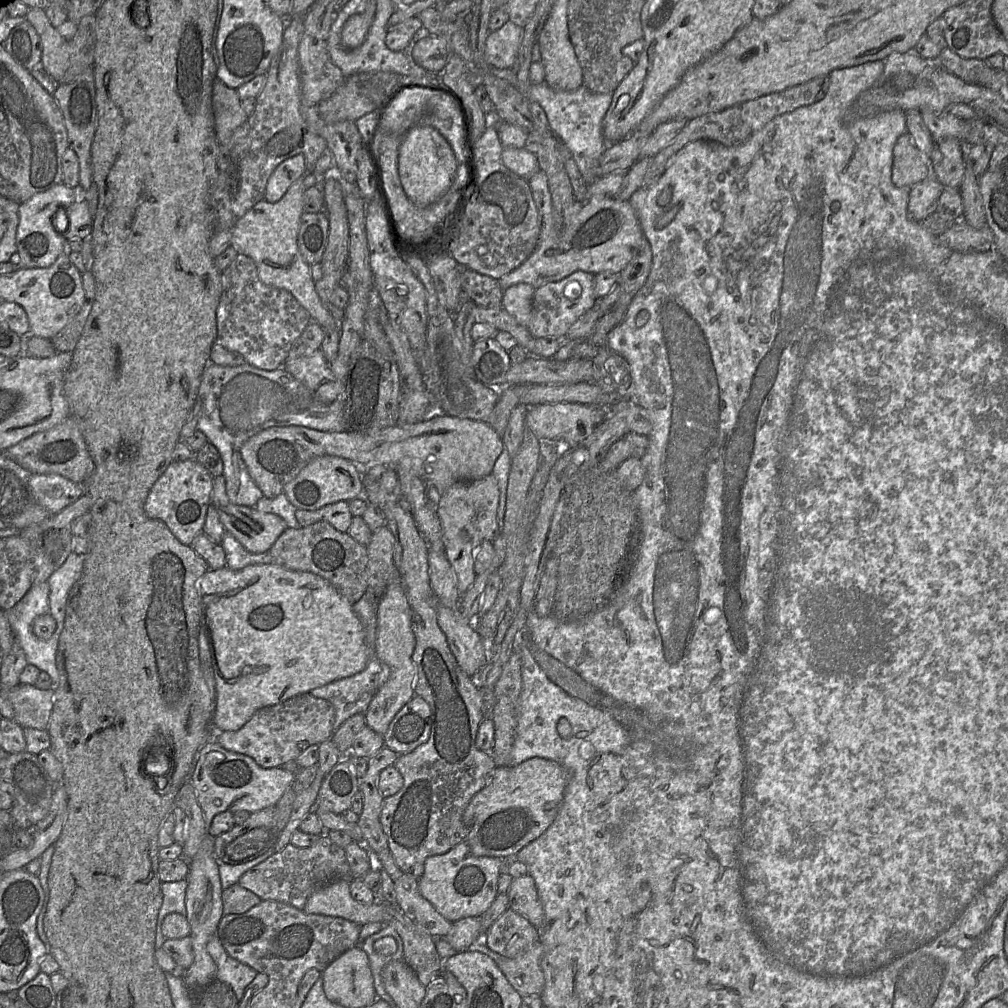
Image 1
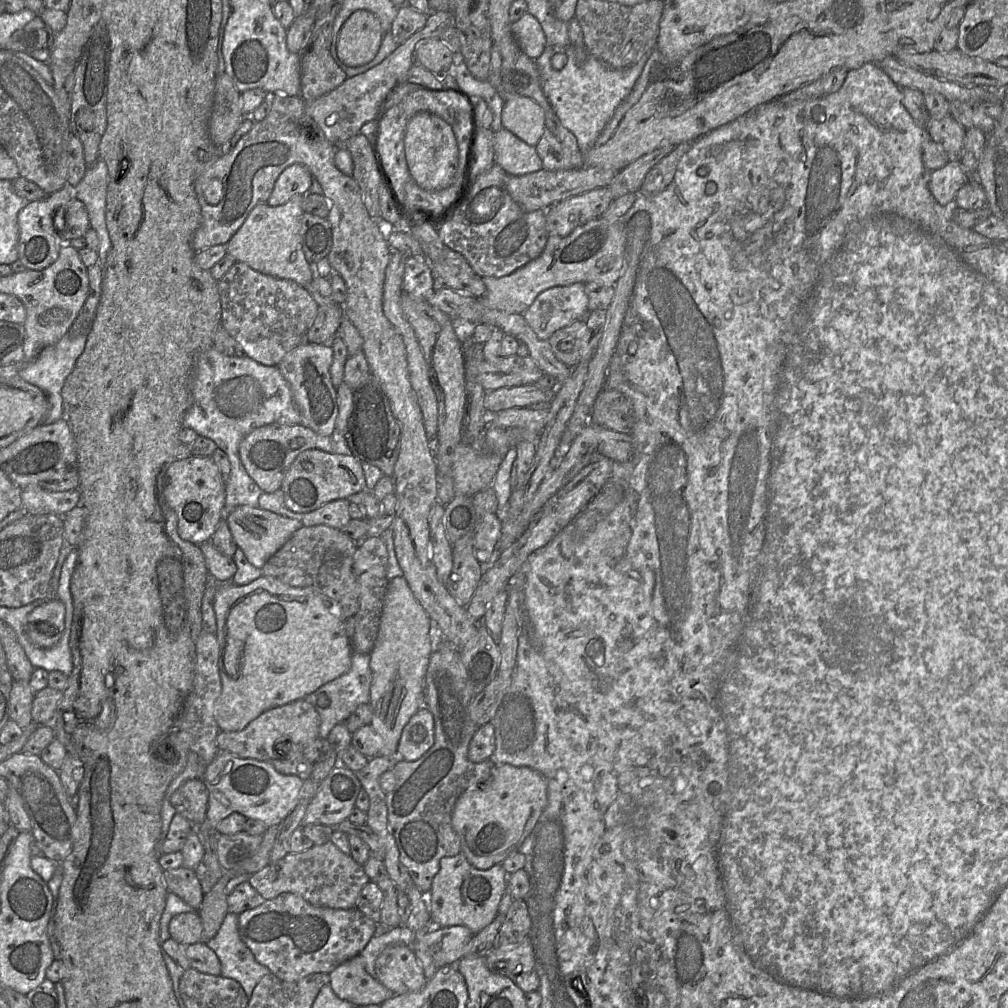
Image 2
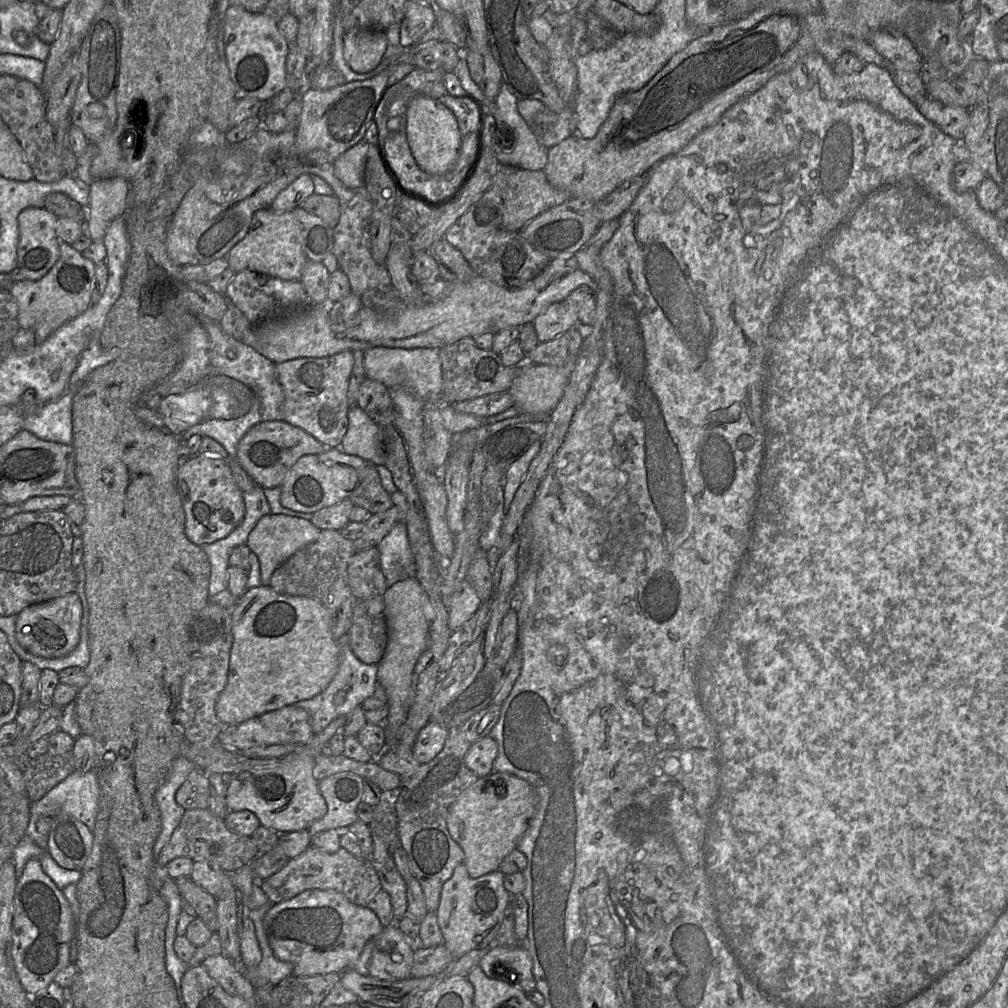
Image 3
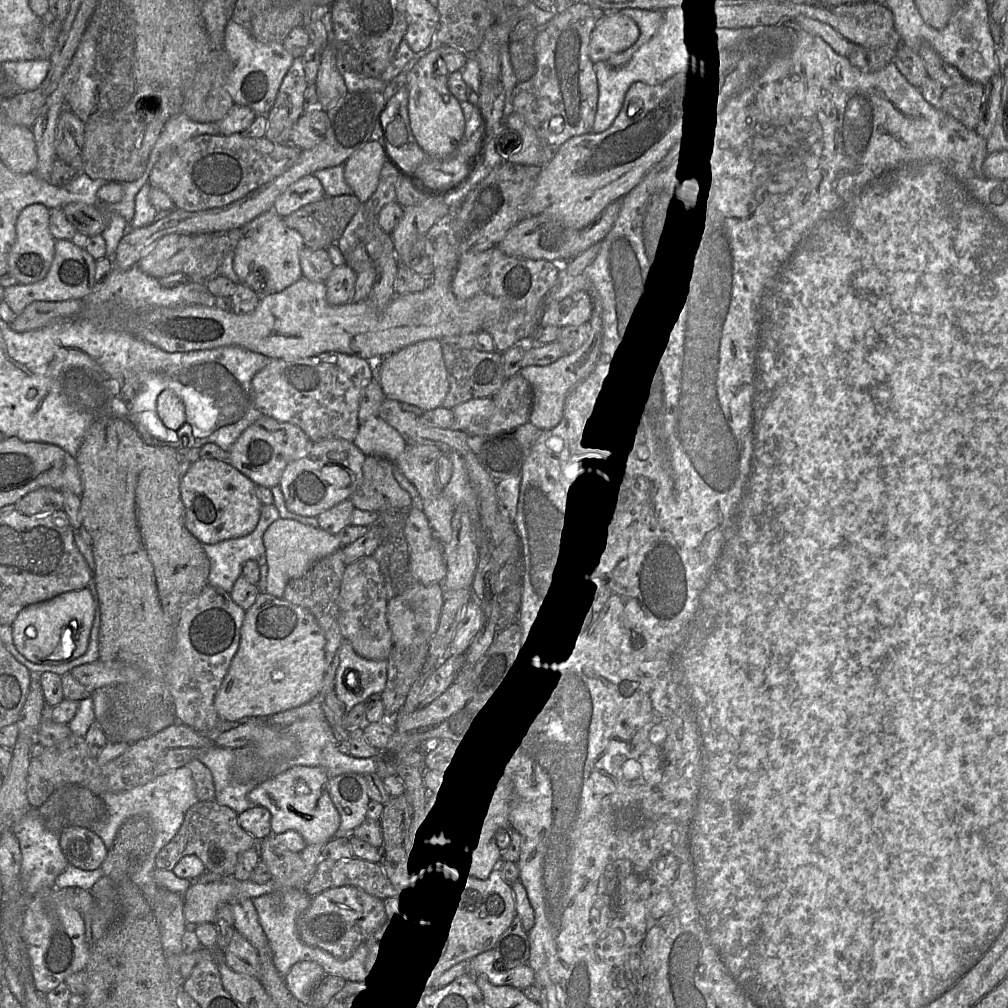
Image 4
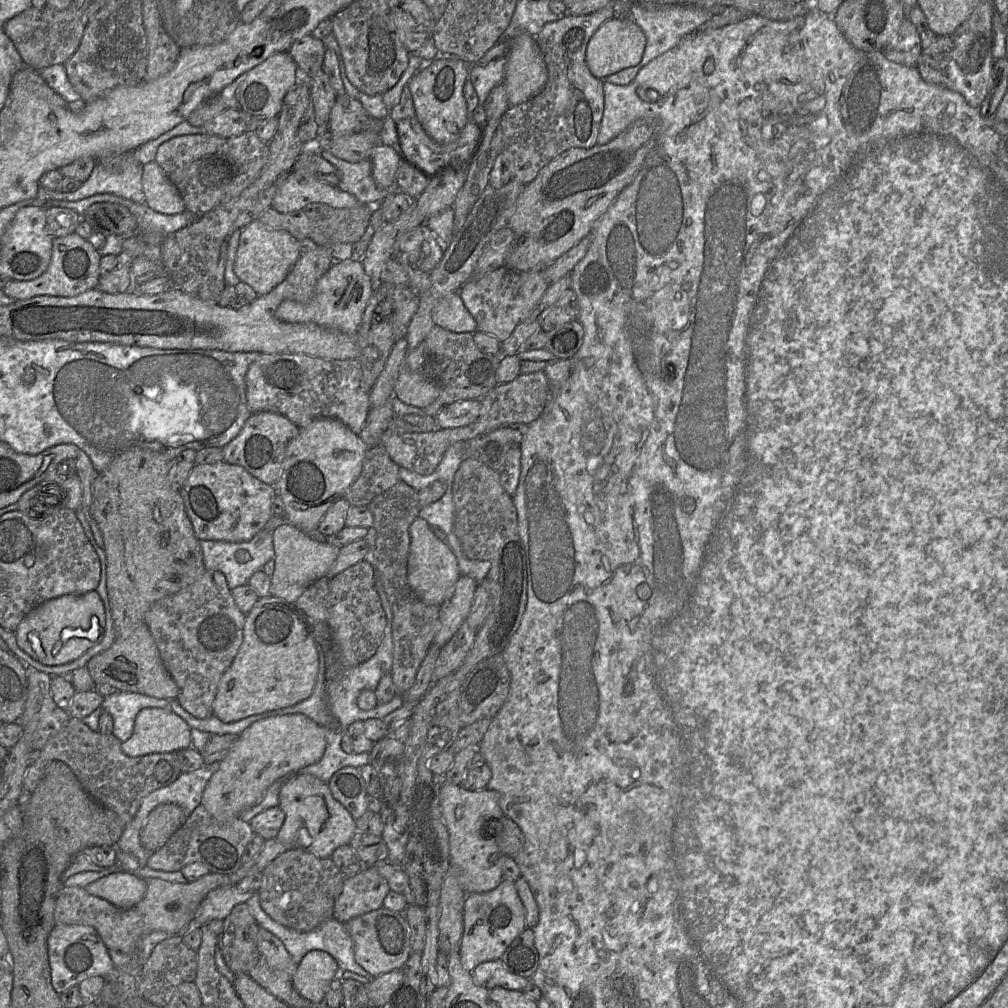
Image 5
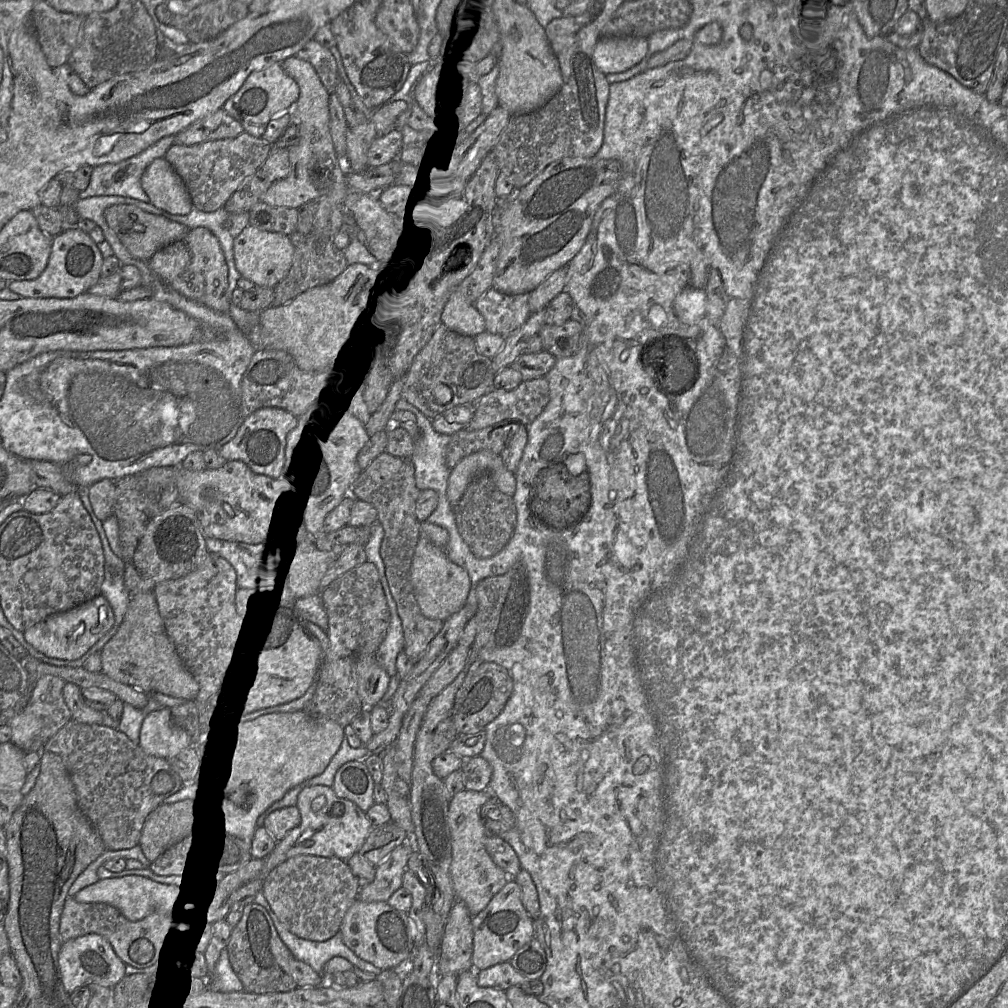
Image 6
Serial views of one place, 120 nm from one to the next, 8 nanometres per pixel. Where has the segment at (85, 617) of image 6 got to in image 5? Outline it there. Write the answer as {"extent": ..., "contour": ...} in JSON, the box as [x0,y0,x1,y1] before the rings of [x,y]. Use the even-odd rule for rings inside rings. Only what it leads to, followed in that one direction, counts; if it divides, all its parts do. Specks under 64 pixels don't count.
{"extent":[14,591,105,666],"contour":[[[96,591],[81,595],[64,595],[43,602],[19,623],[14,631],[18,647],[46,666],[56,666],[78,659],[94,646],[105,624],[105,609]]]}

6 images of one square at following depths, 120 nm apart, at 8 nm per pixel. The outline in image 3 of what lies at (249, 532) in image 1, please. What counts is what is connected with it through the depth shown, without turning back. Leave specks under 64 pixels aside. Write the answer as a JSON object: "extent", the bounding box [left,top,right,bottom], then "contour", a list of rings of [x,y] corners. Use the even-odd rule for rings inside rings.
{"extent":[246,513,319,586],"contour":[[[273,513],[263,516],[249,533],[246,543],[259,559],[262,585],[269,586],[274,571],[295,552],[315,542],[319,533],[319,528],[303,518]]]}

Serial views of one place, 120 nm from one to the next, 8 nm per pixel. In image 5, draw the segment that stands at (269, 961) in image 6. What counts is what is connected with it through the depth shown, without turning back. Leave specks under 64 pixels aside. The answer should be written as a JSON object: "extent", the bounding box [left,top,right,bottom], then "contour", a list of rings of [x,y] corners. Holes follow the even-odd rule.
{"extent":[218,903,261,975],"contour":[[[246,903],[237,904],[223,920],[218,947],[235,975],[248,974],[261,958],[256,942],[259,926]]]}

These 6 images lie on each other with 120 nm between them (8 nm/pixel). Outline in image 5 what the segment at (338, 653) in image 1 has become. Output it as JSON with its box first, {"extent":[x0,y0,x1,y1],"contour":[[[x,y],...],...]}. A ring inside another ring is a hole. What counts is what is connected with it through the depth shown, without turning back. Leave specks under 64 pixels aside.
{"extent":[213,596,319,723],"contour":[[[274,596],[262,597],[246,614],[242,644],[217,687],[213,714],[224,723],[293,706],[310,697],[319,671],[319,647],[310,620],[294,604]]]}

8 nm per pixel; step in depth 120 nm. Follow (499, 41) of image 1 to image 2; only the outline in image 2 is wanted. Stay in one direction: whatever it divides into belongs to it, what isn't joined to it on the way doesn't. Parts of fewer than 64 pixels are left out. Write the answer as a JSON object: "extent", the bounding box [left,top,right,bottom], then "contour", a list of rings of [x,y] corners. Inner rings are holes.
{"extent":[511,12,546,59],"contour":[[[526,12],[511,24],[511,32],[519,48],[530,58],[536,59],[546,48],[546,36],[539,21]]]}

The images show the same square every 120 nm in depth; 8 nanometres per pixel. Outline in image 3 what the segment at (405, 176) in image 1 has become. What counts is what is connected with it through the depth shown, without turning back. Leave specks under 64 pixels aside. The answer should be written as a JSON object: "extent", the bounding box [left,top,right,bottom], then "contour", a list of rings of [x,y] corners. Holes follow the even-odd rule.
{"extent":[406,96,462,175],"contour":[[[417,96],[406,113],[406,137],[418,166],[430,175],[443,175],[450,171],[459,156],[462,135],[457,119],[438,99]]]}

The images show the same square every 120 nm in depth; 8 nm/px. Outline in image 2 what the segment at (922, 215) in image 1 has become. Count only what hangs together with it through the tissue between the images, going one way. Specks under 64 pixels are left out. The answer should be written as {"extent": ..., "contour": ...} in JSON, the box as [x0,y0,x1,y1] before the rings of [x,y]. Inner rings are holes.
{"extent":[929,161,970,205],"contour":[[[960,161],[949,162],[945,167],[931,172],[929,190],[935,200],[946,205],[953,201],[960,188],[970,181],[970,176]]]}

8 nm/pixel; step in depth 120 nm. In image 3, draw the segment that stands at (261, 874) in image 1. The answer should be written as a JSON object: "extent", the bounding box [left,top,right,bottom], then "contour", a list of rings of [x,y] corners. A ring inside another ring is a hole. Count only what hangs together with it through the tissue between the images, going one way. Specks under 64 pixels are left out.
{"extent":[258,846,382,906],"contour":[[[310,846],[299,856],[289,859],[285,866],[271,877],[258,882],[272,904],[289,900],[306,890],[319,889],[335,890],[344,894],[351,903],[366,906],[382,889],[378,871],[371,861],[358,859],[342,847],[335,853],[327,853]]]}

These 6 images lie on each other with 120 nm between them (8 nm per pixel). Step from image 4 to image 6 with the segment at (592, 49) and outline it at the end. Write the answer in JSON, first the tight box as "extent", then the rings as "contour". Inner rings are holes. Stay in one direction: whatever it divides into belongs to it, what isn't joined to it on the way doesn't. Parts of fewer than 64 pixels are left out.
{"extent":[593,37,647,75],"contour":[[[600,37],[593,50],[595,66],[605,75],[624,72],[637,65],[647,54],[644,37]]]}

